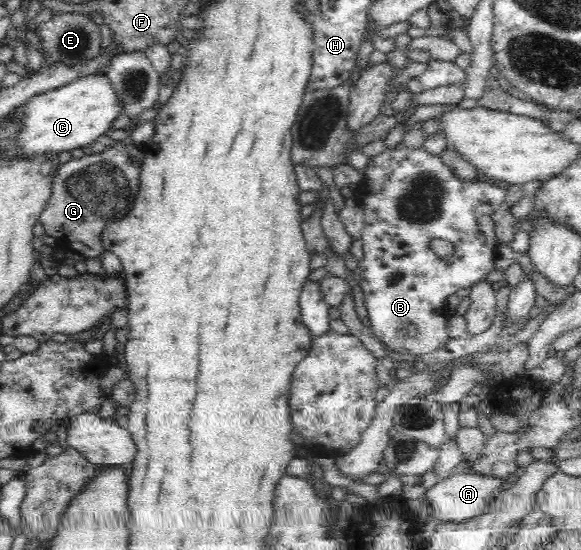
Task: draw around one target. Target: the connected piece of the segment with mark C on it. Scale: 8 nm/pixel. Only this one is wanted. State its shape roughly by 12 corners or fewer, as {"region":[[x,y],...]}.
{"region":[[106,73],[31,96],[21,157],[71,152],[122,111]]}

